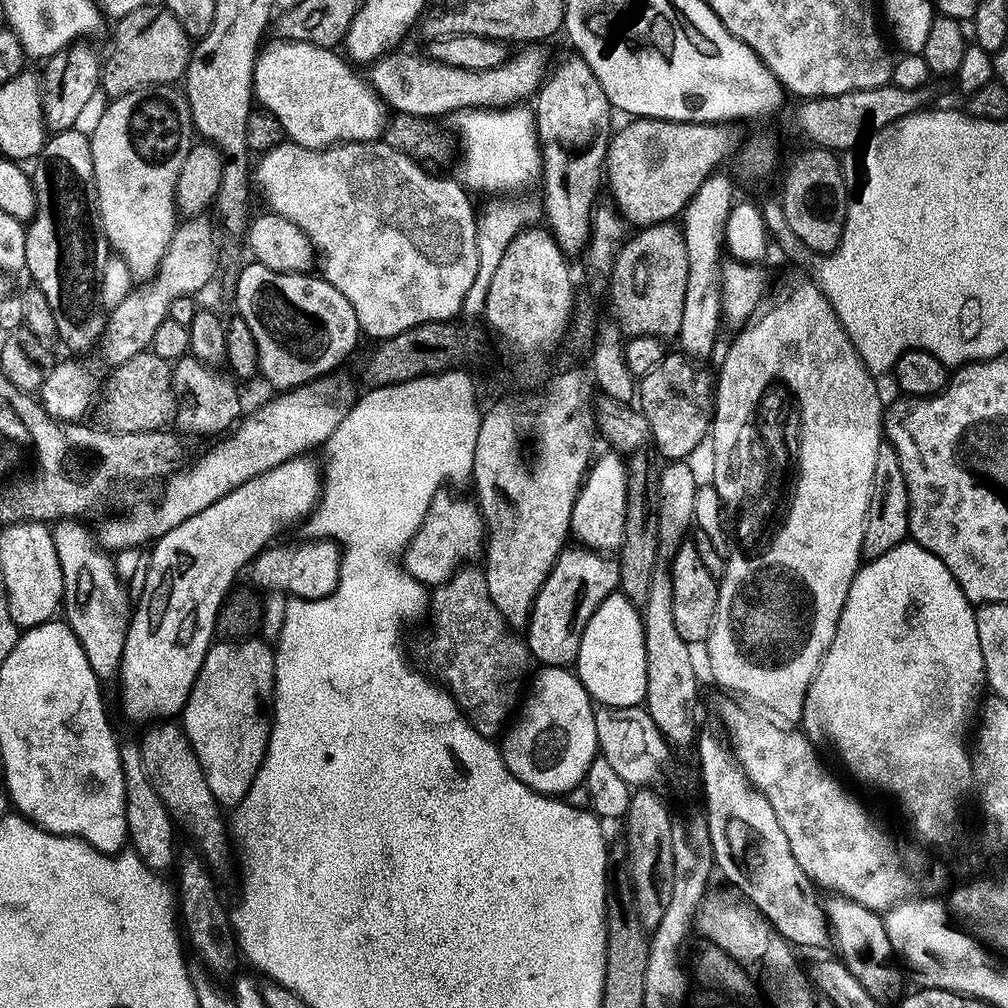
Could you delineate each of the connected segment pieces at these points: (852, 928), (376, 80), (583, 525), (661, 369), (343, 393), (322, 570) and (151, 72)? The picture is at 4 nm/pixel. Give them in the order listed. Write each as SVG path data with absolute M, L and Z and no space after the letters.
M832 894L827 899L823 901L824 917L828 920L834 948L836 944L837 950L840 951L837 952L839 959L843 960L850 974L854 974L854 978L858 978L858 982L866 986L866 990L875 1000L895 1001L901 995L900 972L892 965L894 953L890 938L886 934L883 915L866 910L866 906L858 906L858 902L845 896Z
M524 46L520 53L511 55L504 60L502 66L496 66L490 70L475 72L474 70L462 70L451 68L442 62L429 58L427 55L415 56L405 50L393 50L386 56L380 57L371 65L370 83L384 102L396 112L404 112L408 116L426 116L429 118L441 118L449 112L455 114L469 108L507 108L517 102L524 102L527 98L535 97L540 91L540 85L544 83L549 71L548 56L540 46Z
M607 450L593 459L588 475L580 485L574 510L570 514L571 539L577 545L601 554L616 554L625 538L628 466L625 457Z
M669 351L651 374L639 377L638 407L643 412L651 441L668 462L684 462L710 436L714 407L714 380L691 356Z
M329 374L320 377L319 380L312 380L308 384L299 384L296 388L289 388L276 394L273 400L268 400L257 412L252 412L243 417L231 429L230 434L223 437L221 444L216 444L201 460L196 460L192 465L181 467L163 481L164 493L160 496L157 504L152 504L149 508L136 508L133 512L128 512L125 516L112 516L109 520L104 520L100 524L100 529L95 529L94 536L100 548L115 554L123 548L151 545L182 522L218 502L238 486L247 482L250 478L260 476L263 472L269 472L274 466L285 464L287 460L292 460L296 456L309 453L312 449L319 449L327 440L336 435L338 426L342 418L351 410L354 403L352 396L352 384L341 374Z
M308 538L303 542L305 544L277 543L265 548L250 565L252 580L257 584L255 587L275 590L302 600L317 600L329 596L336 589L340 577L342 549L336 541L327 538Z
M147 2L140 9L131 10L115 21L112 53L106 56L102 64L102 88L109 97L115 98L136 88L175 85L183 81L193 45L178 18L168 8L156 4Z

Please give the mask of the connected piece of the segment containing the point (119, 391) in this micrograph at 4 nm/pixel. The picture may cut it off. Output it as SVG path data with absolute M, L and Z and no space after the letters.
M139 352L126 362L115 365L116 384L108 388L104 396L104 420L113 432L159 432L164 424L173 419L176 411L176 389L172 387L172 364L167 360L158 358L153 352Z

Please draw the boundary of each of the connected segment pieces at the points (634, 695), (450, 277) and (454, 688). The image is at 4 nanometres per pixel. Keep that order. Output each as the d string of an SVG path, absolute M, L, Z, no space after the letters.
M620 590L612 592L586 622L574 665L576 677L597 705L605 708L639 708L648 698L646 642L642 612Z
M281 142L274 148L269 148L267 152L263 153L259 157L260 161L255 161L254 164L254 184L264 191L264 200L268 203L267 207L271 211L277 212L279 216L285 216L290 222L294 222L299 228L305 232L308 237L312 239L313 249L324 259L324 272L322 271L323 279L329 280L330 283L335 286L335 288L340 291L342 298L346 298L346 302L350 302L350 306L354 306L356 311L356 317L360 323L360 331L365 337L373 336L373 341L383 342L388 340L392 336L397 336L402 334L406 330L411 328L417 328L420 324L429 324L435 320L443 320L445 322L451 321L453 318L459 317L456 315L461 315L464 299L466 298L466 290L470 290L470 285L474 283L474 274L478 274L478 262L480 261L480 247L478 246L478 238L476 237L476 221L478 219L477 213L474 211L472 213L472 204L468 201L469 193L466 191L463 183L459 179L447 180L444 176L431 176L428 171L425 170L417 161L413 160L412 157L407 156L405 152L399 152L394 150L391 146L383 142L365 142L363 144L334 144L331 148L304 148L301 144L294 144L291 142Z
M480 566L459 568L445 584L439 585L431 593L431 616L432 637L428 640L428 664L436 671L435 679L456 699L456 705L480 736L499 737L513 719L530 676L530 653L525 637L517 634L512 625L502 618L502 614L498 614L498 606L494 606L490 590L486 590L484 569Z

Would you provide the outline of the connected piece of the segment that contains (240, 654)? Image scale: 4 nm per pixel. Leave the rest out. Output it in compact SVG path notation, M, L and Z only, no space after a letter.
M245 638L239 642L220 643L224 644L216 642L209 647L202 670L194 682L188 703L184 706L182 727L218 804L235 806L242 802L250 790L258 774L258 766L264 761L268 735L272 729L270 705L278 669L273 649L263 639Z

